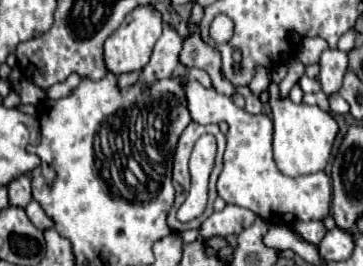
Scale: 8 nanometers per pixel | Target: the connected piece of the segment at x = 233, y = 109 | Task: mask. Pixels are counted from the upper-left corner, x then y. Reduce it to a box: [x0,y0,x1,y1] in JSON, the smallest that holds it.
[183,78,331,224]

